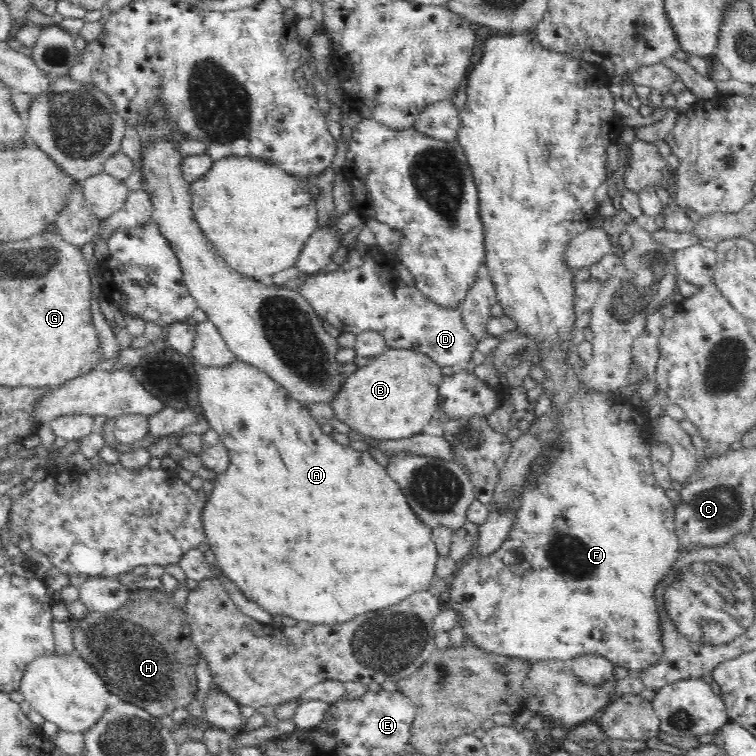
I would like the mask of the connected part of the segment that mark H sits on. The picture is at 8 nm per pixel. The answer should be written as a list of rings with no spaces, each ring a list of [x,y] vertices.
[[[154,588],[140,589],[138,590],[138,596],[140,596],[140,598],[128,597],[128,602],[126,601],[123,607],[120,607],[115,611],[109,613],[86,614],[86,618],[82,617],[80,621],[76,623],[76,628],[73,628],[73,641],[76,653],[91,666],[91,669],[94,670],[100,678],[102,678],[102,683],[106,685],[106,689],[110,691],[111,695],[118,695],[121,701],[125,701],[128,704],[134,704],[160,720],[162,716],[170,715],[179,708],[184,709],[195,700],[194,696],[196,696],[198,686],[196,671],[194,671],[194,669],[201,660],[201,654],[198,653],[196,643],[192,641],[192,629],[190,628],[187,620],[184,618],[184,608],[174,601],[172,594],[166,593],[166,591],[161,591],[158,588]]]

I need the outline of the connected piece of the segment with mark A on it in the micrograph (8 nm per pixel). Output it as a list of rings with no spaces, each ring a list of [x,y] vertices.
[[[238,360],[228,368],[196,366],[196,372],[200,376],[199,402],[203,410],[202,414],[220,435],[229,454],[229,465],[226,472],[219,473],[215,478],[214,490],[207,497],[202,512],[205,538],[212,544],[218,564],[222,566],[220,568],[222,574],[240,586],[240,590],[250,600],[262,606],[276,618],[290,616],[294,620],[318,625],[346,622],[359,614],[394,606],[411,594],[428,591],[436,576],[436,562],[439,558],[438,547],[432,538],[433,528],[426,525],[414,512],[400,486],[388,474],[387,467],[376,461],[372,451],[358,451],[350,445],[334,442],[330,434],[322,432],[321,425],[314,420],[307,406],[302,405],[298,399],[292,398],[281,384],[251,364]]]

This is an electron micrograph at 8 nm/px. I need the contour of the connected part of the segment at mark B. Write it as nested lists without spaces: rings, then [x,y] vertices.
[[[389,348],[354,374],[345,376],[330,404],[334,418],[377,440],[400,440],[422,433],[438,408],[438,385],[444,370],[430,355],[406,348]]]

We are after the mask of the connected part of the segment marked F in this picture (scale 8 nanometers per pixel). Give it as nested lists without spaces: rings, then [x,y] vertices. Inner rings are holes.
[[[526,32],[525,34],[514,34],[514,36],[501,36],[501,34],[495,34],[494,36],[486,40],[486,44],[483,50],[483,56],[480,58],[478,64],[474,65],[472,71],[470,71],[467,78],[467,87],[465,92],[467,93],[467,101],[459,112],[459,127],[457,130],[457,143],[463,148],[464,154],[467,156],[468,164],[477,188],[478,195],[478,213],[480,214],[480,221],[482,221],[484,228],[484,251],[486,256],[484,261],[484,267],[488,270],[490,274],[490,281],[494,284],[495,289],[495,298],[497,298],[498,304],[502,306],[504,310],[504,316],[507,316],[513,324],[515,324],[515,329],[522,334],[522,337],[534,341],[538,347],[540,347],[540,356],[542,356],[542,361],[539,362],[539,366],[542,366],[544,370],[544,382],[542,382],[542,390],[549,396],[551,400],[551,412],[557,414],[555,418],[555,429],[556,432],[560,432],[560,438],[556,439],[554,442],[542,446],[539,452],[539,458],[541,458],[541,463],[539,464],[539,469],[535,472],[535,475],[532,475],[527,479],[525,484],[526,488],[523,488],[522,495],[519,499],[519,506],[515,512],[515,517],[513,518],[513,523],[511,524],[511,529],[507,532],[506,540],[502,543],[502,546],[499,546],[499,549],[492,554],[488,554],[486,558],[479,558],[477,555],[471,555],[469,560],[465,561],[464,564],[460,564],[460,567],[456,570],[453,575],[453,582],[449,589],[449,602],[448,606],[455,612],[455,620],[458,620],[458,624],[462,626],[462,630],[465,634],[465,640],[468,640],[475,646],[479,648],[485,654],[498,654],[499,656],[506,657],[516,657],[523,659],[524,661],[542,661],[546,659],[564,659],[572,660],[581,654],[592,654],[598,653],[600,655],[606,655],[606,658],[610,659],[614,666],[621,666],[629,670],[631,675],[635,675],[639,670],[648,668],[652,666],[660,657],[661,657],[661,634],[659,634],[659,620],[656,610],[655,598],[653,597],[654,589],[656,588],[656,583],[663,577],[663,574],[666,574],[668,567],[676,560],[678,553],[682,550],[682,546],[679,542],[678,535],[676,534],[676,525],[675,525],[675,514],[676,514],[676,505],[670,501],[670,498],[666,496],[666,492],[661,488],[660,485],[656,482],[656,477],[654,476],[651,463],[651,446],[648,444],[650,440],[650,418],[648,414],[645,414],[642,411],[642,408],[632,401],[623,401],[616,402],[616,399],[612,397],[612,393],[608,391],[596,391],[590,389],[590,387],[584,387],[584,383],[578,379],[580,375],[581,367],[572,366],[566,358],[572,356],[572,352],[576,351],[575,346],[572,343],[572,336],[574,336],[574,324],[576,324],[576,309],[574,309],[574,294],[576,289],[576,274],[571,266],[567,266],[567,262],[564,258],[564,255],[567,252],[570,242],[581,234],[584,230],[587,230],[591,225],[591,222],[596,220],[599,216],[598,204],[595,202],[594,192],[602,183],[606,180],[606,159],[607,152],[606,148],[616,140],[618,135],[618,130],[620,126],[619,115],[614,110],[615,98],[612,92],[610,92],[609,87],[609,76],[605,73],[605,70],[602,66],[594,63],[584,61],[580,59],[578,61],[573,60],[570,57],[569,53],[557,53],[552,50],[546,50],[538,41],[535,40],[534,32]]]

